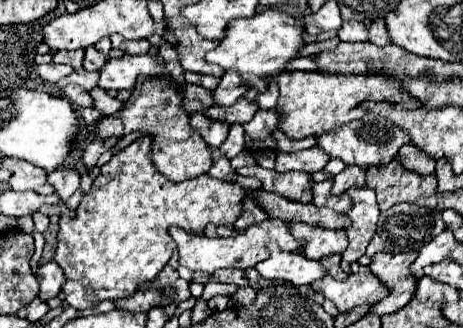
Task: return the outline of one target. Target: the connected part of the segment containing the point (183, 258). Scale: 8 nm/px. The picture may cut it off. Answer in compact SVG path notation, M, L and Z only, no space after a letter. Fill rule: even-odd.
M278 218L264 220L260 224L250 226L244 232L238 232L236 236L228 236L228 238L222 238L222 236L208 238L204 234L190 234L190 232L178 228L178 226L172 226L170 234L174 236L174 242L178 246L180 264L190 268L190 270L204 270L204 272L214 272L218 268L240 268L240 270L246 270L250 266L256 266L258 260L264 260L268 256L266 254L266 244L270 240L278 242L278 246L282 250L290 250L290 252L296 252L296 250L300 250L304 246L304 240L296 240L292 236L290 222L278 220Z

